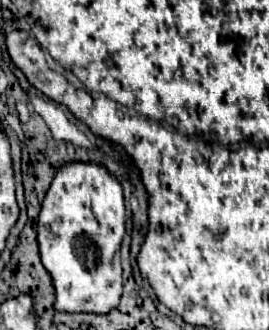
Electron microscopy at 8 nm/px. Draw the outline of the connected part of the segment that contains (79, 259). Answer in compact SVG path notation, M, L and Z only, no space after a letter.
M71 162L53 178L37 222L41 264L55 288L57 312L109 314L119 306L121 282L121 240L125 234L125 204L121 184L97 164Z

